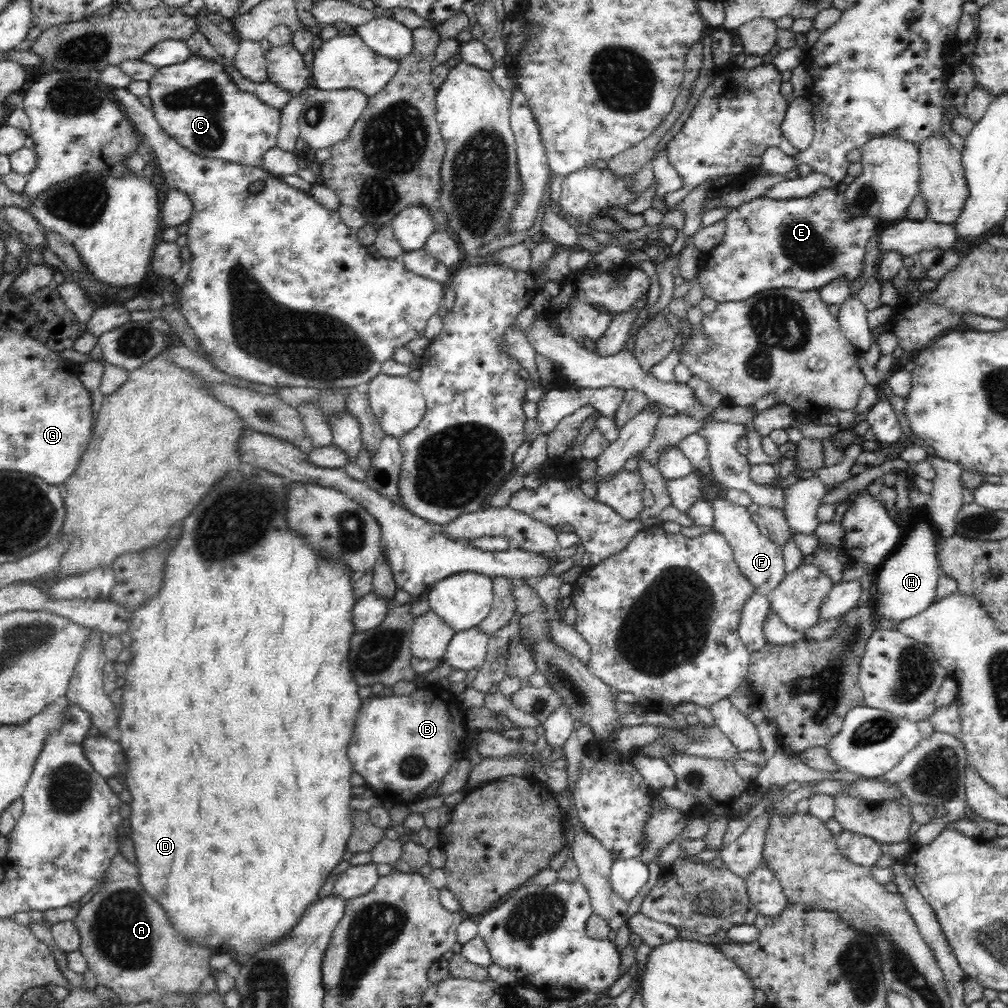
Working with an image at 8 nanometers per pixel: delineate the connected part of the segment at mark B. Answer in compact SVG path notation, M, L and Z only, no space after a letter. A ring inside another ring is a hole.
M420 683L411 695L362 698L348 748L352 768L363 776L370 793L385 801L407 804L418 800L463 758L462 740L467 736L464 715L450 691L441 690L441 684L436 683Z

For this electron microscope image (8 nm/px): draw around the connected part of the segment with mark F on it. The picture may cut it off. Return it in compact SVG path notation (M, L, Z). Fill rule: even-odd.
M717 497L710 502L712 502L712 509L714 509L713 530L724 535L728 541L742 576L747 578L755 590L765 593L772 592L785 577L782 550L771 539L760 533L757 525L750 520L751 514L746 511L746 508L730 502L728 499Z

